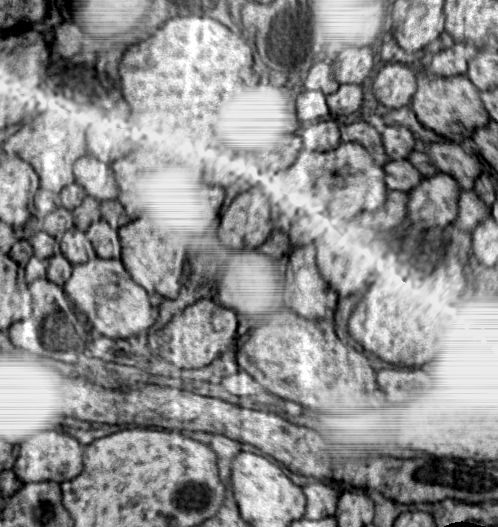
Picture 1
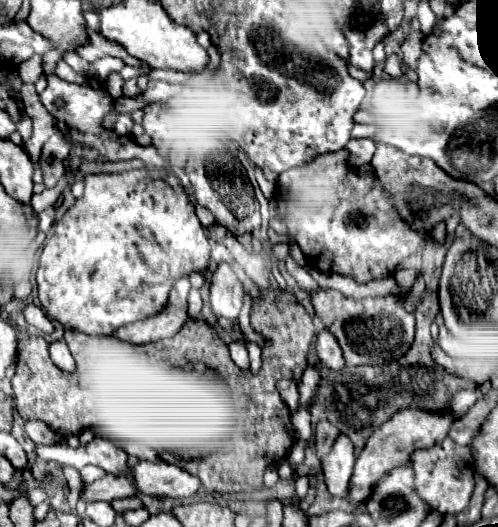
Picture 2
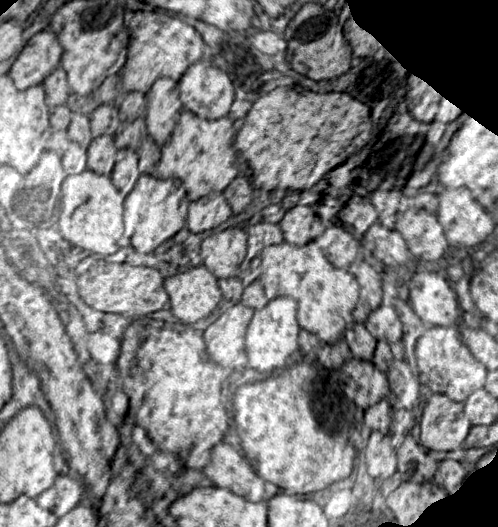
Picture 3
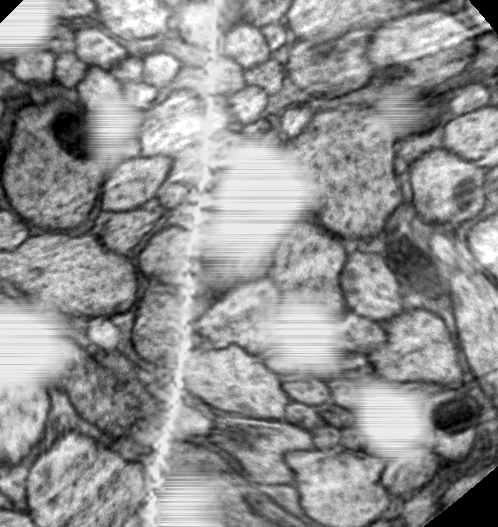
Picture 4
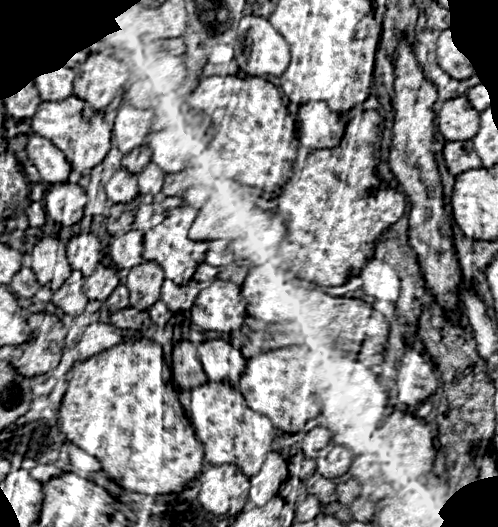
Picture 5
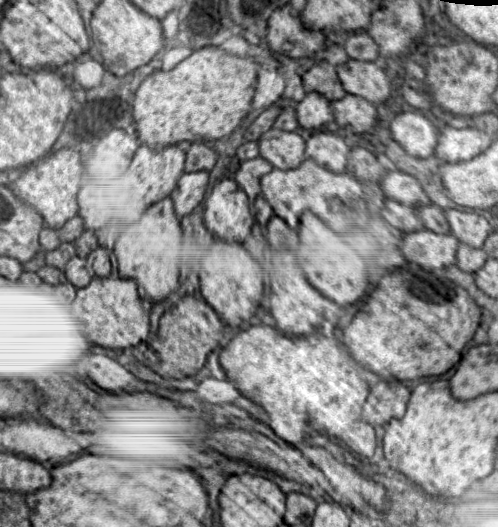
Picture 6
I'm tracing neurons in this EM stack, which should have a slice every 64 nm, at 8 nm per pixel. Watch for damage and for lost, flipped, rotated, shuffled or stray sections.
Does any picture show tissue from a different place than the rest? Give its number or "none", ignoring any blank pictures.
2

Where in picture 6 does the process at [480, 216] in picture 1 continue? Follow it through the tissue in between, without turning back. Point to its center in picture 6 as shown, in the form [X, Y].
[470, 260]

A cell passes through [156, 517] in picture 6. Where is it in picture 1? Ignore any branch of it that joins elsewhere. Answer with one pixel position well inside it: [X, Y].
[141, 477]

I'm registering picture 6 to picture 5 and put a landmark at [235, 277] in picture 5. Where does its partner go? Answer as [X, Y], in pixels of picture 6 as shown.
[253, 242]

